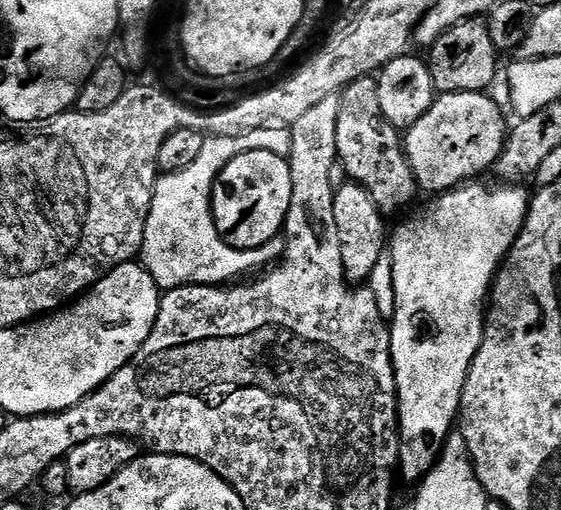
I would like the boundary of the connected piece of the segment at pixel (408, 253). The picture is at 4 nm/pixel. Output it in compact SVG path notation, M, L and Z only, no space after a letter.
M472 181L467 185L461 185L451 191L445 191L436 199L424 212L421 213L417 219L408 219L404 224L401 225L400 231L391 232L390 235L390 259L392 255L392 295L396 298L396 312L390 315L390 330L392 333L392 368L396 374L396 418L398 420L398 430L400 433L400 462L398 464L399 474L405 475L408 479L413 479L413 481L419 480L421 477L428 474L435 465L436 460L440 458L440 452L444 450L444 444L447 443L449 435L453 434L454 424L458 419L458 412L460 409L460 398L462 397L462 389L466 385L466 377L468 376L468 370L470 365L474 361L474 357L478 353L478 349L482 345L482 337L484 336L484 317L486 314L486 304L488 301L489 294L492 290L492 281L496 278L496 272L501 263L504 262L504 258L507 257L508 251L514 245L514 241L518 237L518 233L522 229L522 225L526 221L526 213L528 212L528 204L530 202L529 192L524 192L525 188L520 185L495 185L496 187L483 187L480 181Z

